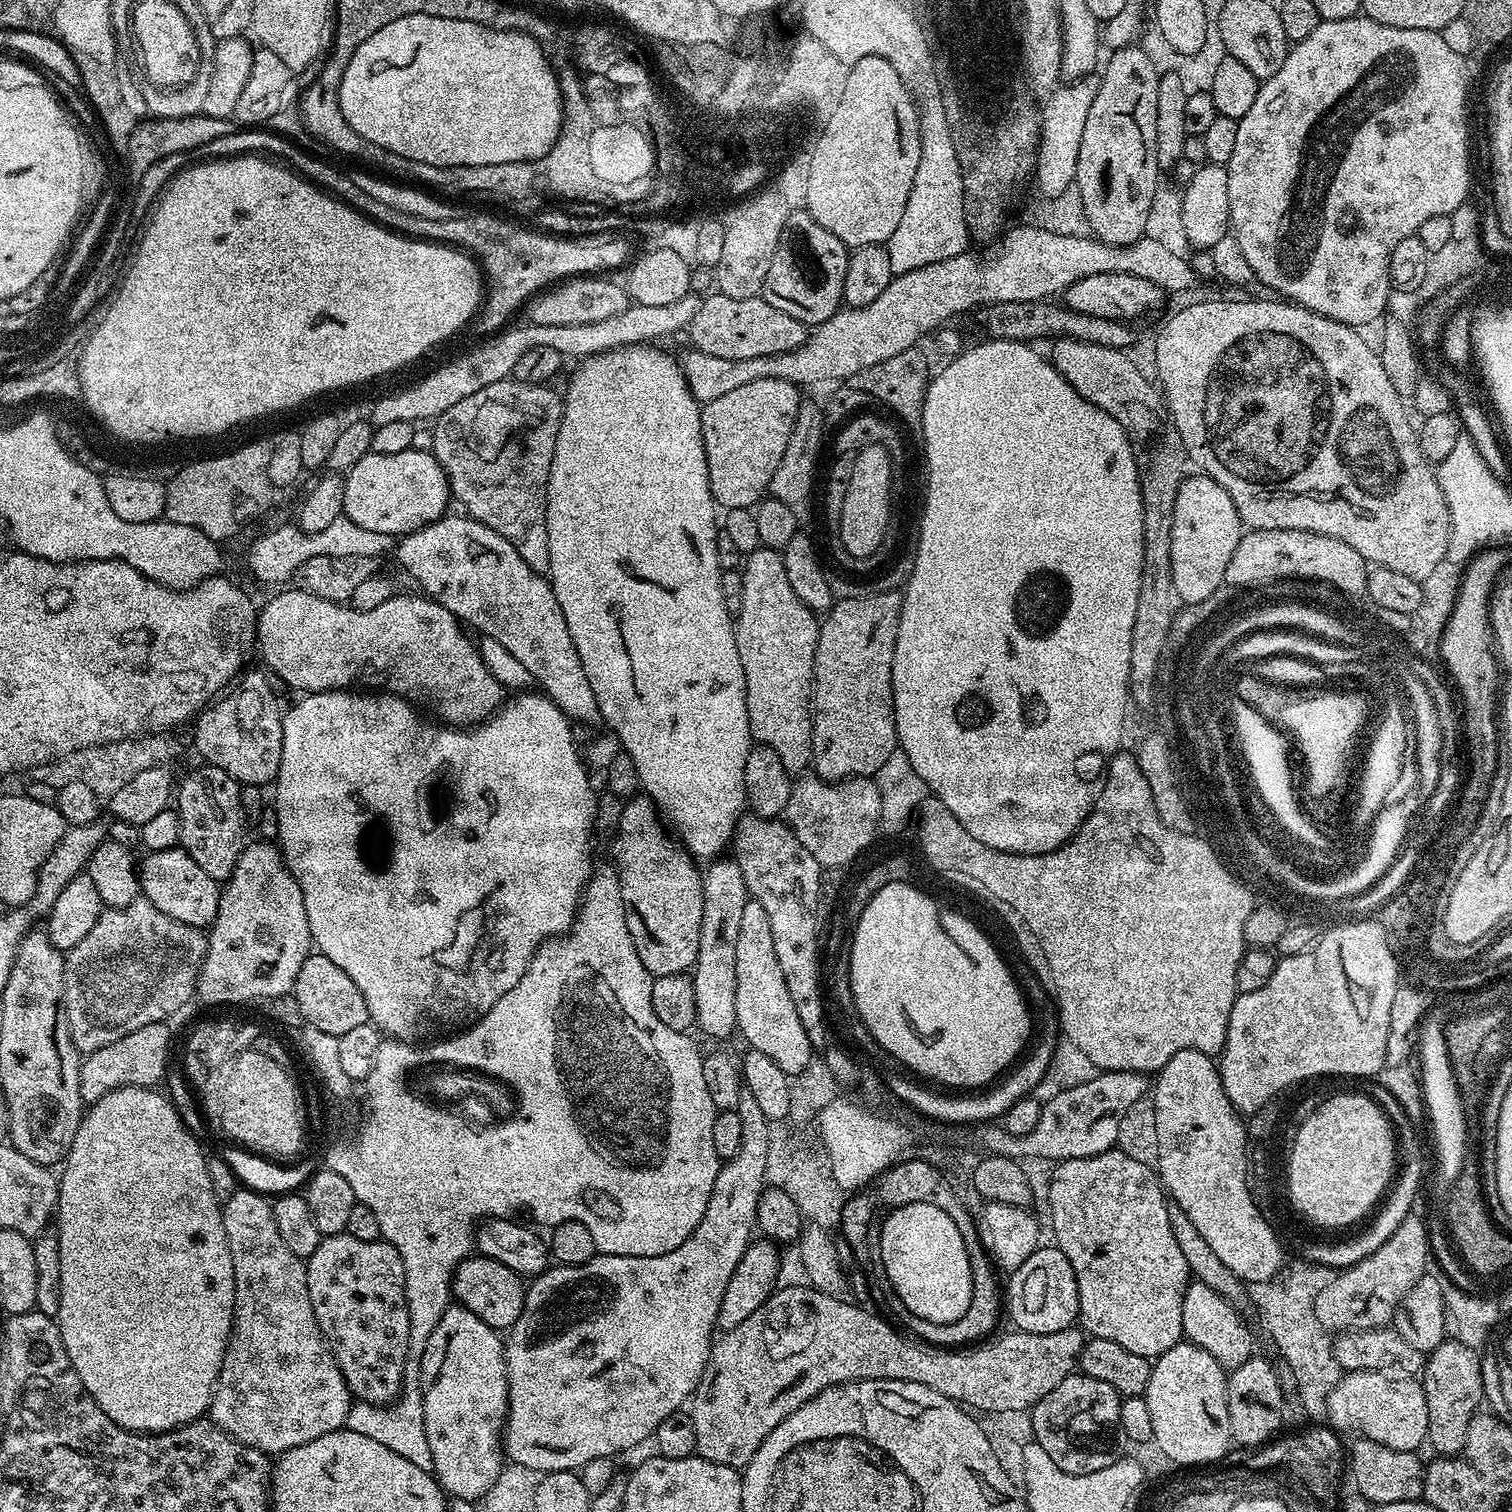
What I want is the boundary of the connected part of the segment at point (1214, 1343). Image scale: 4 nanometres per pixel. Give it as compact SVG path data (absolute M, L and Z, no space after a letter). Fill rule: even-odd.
M1199 1282L1189 1283L1182 1302L1183 1339L1190 1344L1197 1344L1206 1354L1214 1357L1214 1362L1226 1370L1242 1366L1242 1362L1254 1355L1252 1348L1252 1332L1246 1321L1240 1317L1241 1309L1231 1304L1218 1290L1210 1290L1210 1286Z

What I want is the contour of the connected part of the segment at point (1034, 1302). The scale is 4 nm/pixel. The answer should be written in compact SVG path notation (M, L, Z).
M1060 1248L1040 1249L1026 1258L1006 1284L1006 1312L1019 1331L1053 1333L1071 1327L1079 1317L1078 1284L1074 1268Z

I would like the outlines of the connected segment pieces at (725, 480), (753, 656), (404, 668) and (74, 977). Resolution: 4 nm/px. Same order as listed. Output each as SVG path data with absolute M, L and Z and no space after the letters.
M762 378L759 382L750 382L722 398L714 398L714 402L701 407L700 429L706 450L708 481L712 498L721 509L752 508L768 492L770 478L774 478L774 470L778 470L778 462L782 462L782 454L786 454L786 442L790 442L792 427L800 413L800 392L797 385L782 378Z
M761 546L747 553L742 560L740 577L742 578L742 606L740 607L740 615L735 617L734 623L736 625L736 641L738 642L738 658L742 658L742 670L746 674L746 710L748 711L752 738L756 744L764 744L770 750L774 750L774 754L778 754L778 758L782 758L782 766L789 774L804 774L809 771L812 763L812 709L814 707L812 671L814 670L814 650L820 633L818 616L817 613L811 612L804 605L802 598L798 598L798 594L794 594L794 590L790 587L790 578L786 578L783 555L777 549Z
M295 586L285 587L283 590L277 592L280 593L278 593L277 596L270 597L269 600L265 602L264 608L262 604L256 618L258 656L260 652L261 658L268 663L269 670L267 669L267 671L271 673L273 677L276 675L282 683L289 684L292 688L297 688L297 693L339 692L341 690L351 689L353 686L359 686L364 690L379 690L384 694L401 696L402 699L419 706L421 709L429 708L429 710L437 716L433 716L437 721L443 722L448 726L471 726L478 724L481 720L487 720L489 716L495 713L497 708L505 703L506 690L497 682L494 678L494 674L490 674L490 670L486 670L486 662L482 662L480 649L474 643L474 640L471 640L471 638L467 636L469 633L466 631L465 625L461 624L454 614L450 614L450 610L446 610L446 606L442 606L436 600L429 600L428 597L423 594L415 594L416 596L400 596L400 594L394 594L386 602L382 602L382 606L353 608L347 603L335 604L326 598L318 598L314 594L306 594L303 590Z
M138 898L125 908L104 908L90 934L78 942L64 957L64 1007L66 1034L80 1054L102 1050L141 1026L163 1024L179 1008L187 1006L197 995L200 967L207 954L208 937L189 924L162 914L149 900Z

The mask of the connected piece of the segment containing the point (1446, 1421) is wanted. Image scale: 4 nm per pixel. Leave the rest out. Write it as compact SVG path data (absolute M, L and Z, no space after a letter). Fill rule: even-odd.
M1446 1338L1434 1351L1427 1353L1422 1373L1422 1383L1426 1394L1426 1414L1428 1415L1427 1443L1432 1444L1433 1450L1440 1456L1457 1456L1462 1446L1466 1446L1466 1430L1485 1403L1482 1370L1480 1369L1481 1357L1481 1353L1475 1347L1464 1345L1455 1338Z

